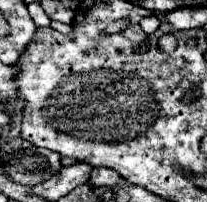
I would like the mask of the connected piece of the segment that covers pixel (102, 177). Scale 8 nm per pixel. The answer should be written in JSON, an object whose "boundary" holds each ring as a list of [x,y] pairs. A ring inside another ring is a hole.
{"boundary":[[[93,168],[89,184],[91,186],[115,186],[119,182],[119,174],[111,168]]]}

